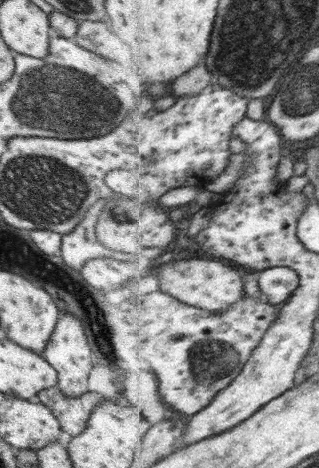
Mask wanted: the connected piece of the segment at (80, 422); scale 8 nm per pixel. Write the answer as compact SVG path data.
M56 385L41 390L34 400L47 406L56 417L64 438L71 438L82 433L90 411L99 404L102 396L96 392L86 391L77 397L66 396Z

